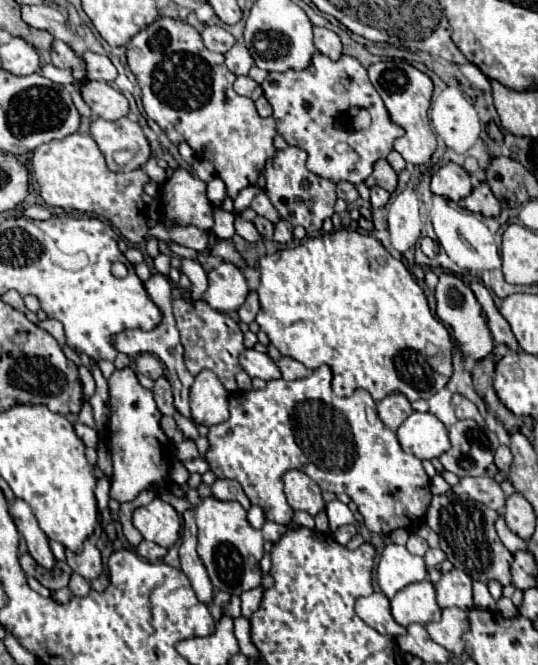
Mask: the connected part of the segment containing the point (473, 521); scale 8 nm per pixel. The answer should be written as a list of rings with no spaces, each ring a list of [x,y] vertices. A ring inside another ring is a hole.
[[[434,495],[424,523],[430,525],[440,535],[440,549],[446,553],[446,559],[456,569],[468,573],[476,581],[486,583],[490,579],[496,579],[506,587],[512,583],[510,565],[514,557],[504,547],[494,529],[496,519],[498,513],[494,509],[474,499],[460,499],[456,495]]]

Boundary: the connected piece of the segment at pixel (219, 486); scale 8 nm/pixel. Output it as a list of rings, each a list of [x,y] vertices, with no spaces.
[[[216,479],[212,485],[212,495],[222,501],[238,501],[244,509],[250,509],[250,501],[246,493],[242,491],[242,485],[232,479]]]

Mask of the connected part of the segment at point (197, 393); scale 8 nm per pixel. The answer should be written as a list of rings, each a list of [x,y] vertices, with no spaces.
[[[208,369],[200,371],[190,387],[190,411],[192,421],[206,427],[228,419],[228,393],[220,379]]]

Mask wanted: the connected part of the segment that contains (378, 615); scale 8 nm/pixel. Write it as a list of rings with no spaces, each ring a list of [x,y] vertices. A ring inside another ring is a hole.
[[[372,593],[368,597],[358,599],[356,613],[366,625],[376,629],[380,635],[396,639],[406,633],[406,629],[394,621],[394,617],[390,613],[390,603],[388,603],[386,595],[382,595],[382,593]]]

